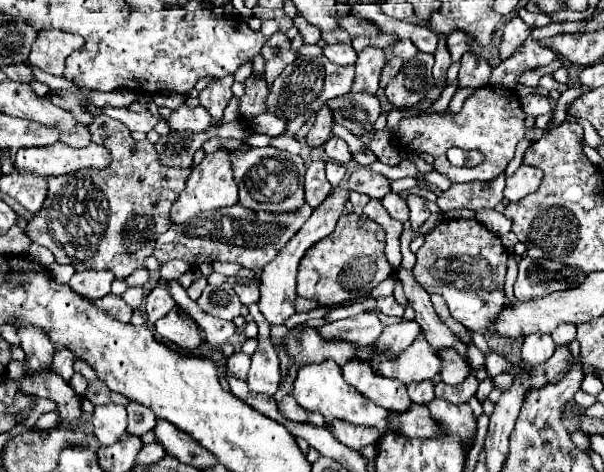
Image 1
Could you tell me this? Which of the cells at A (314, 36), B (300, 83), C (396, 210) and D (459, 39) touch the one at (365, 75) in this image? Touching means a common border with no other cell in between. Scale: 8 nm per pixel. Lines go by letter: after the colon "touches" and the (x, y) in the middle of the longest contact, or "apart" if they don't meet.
A: apart
B: touches (353, 79)
C: apart
D: apart

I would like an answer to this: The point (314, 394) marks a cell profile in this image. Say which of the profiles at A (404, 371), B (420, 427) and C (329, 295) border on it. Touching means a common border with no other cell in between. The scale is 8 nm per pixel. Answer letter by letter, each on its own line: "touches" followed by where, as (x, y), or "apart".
A: apart
B: touches (390, 425)
C: apart

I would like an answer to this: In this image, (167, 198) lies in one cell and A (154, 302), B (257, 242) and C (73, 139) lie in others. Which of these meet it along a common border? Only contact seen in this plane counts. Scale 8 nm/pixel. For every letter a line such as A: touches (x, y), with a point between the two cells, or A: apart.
A: apart
B: touches (159, 237)
C: touches (90, 133)

